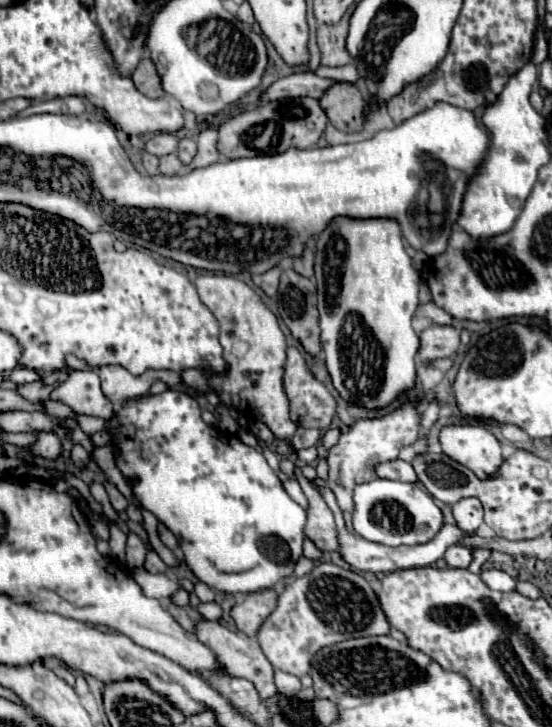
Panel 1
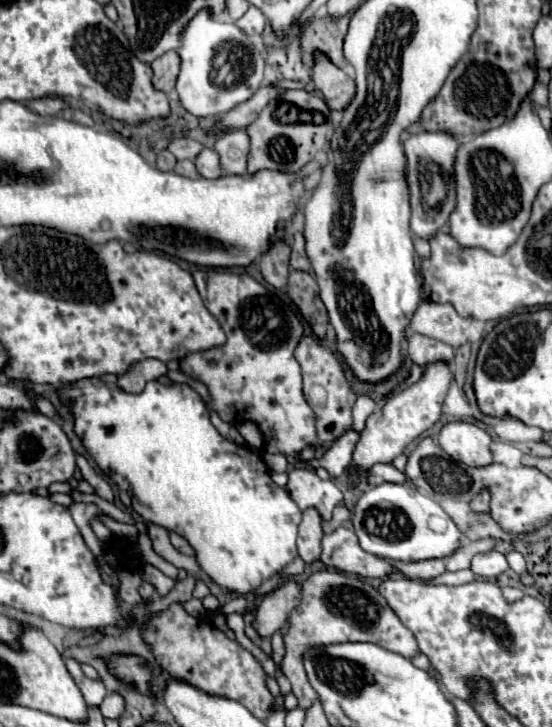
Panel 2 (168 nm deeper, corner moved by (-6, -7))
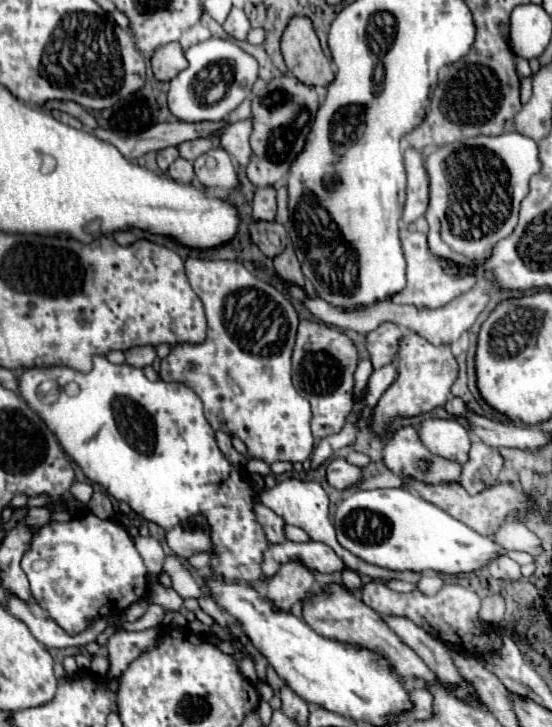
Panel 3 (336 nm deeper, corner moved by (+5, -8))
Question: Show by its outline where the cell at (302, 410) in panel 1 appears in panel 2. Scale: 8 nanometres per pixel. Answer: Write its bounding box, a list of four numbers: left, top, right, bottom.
[296,337,356,443]

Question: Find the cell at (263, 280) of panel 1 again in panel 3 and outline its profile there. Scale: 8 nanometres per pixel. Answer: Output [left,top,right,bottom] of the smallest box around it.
[253,186,277,220]

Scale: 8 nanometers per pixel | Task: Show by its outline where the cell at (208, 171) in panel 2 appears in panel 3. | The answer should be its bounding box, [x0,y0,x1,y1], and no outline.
[195,148,239,190]

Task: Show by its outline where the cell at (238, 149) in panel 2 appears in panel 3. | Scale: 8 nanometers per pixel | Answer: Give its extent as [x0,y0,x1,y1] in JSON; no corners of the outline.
[219,120,253,166]

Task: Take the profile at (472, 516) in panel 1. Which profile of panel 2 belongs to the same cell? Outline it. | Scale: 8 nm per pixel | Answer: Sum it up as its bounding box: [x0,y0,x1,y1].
[470,491,490,513]

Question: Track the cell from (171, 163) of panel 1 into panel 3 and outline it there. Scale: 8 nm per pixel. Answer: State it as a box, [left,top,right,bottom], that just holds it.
[169,158,195,184]

